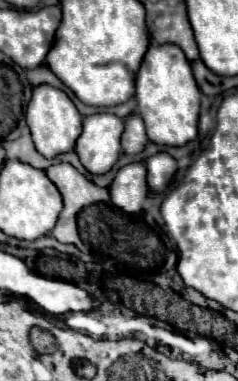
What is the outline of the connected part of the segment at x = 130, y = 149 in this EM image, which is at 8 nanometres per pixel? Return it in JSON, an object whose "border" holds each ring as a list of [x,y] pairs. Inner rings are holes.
{"border":[[[130,114],[126,118],[126,130],[122,134],[122,150],[126,154],[138,154],[148,144],[148,136],[144,130],[144,122],[138,114]]]}

